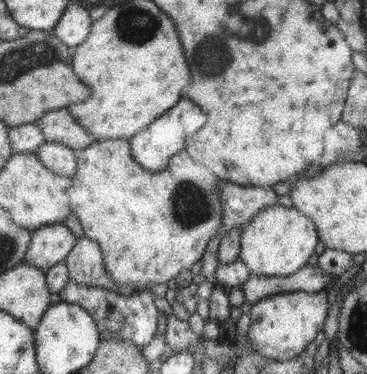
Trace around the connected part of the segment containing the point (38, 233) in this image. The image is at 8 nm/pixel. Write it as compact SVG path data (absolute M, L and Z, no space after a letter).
M65 224L43 226L30 233L33 238L23 262L44 271L63 262L77 242Z

